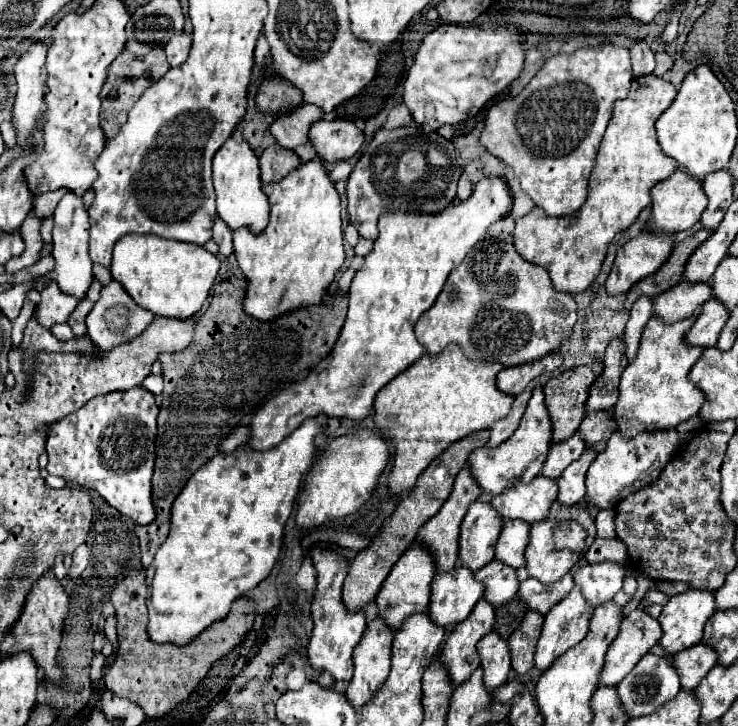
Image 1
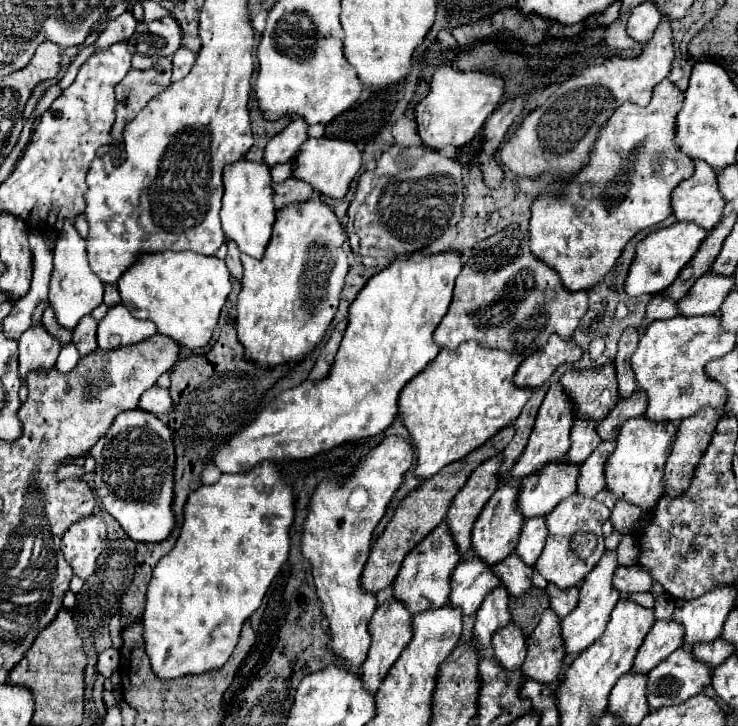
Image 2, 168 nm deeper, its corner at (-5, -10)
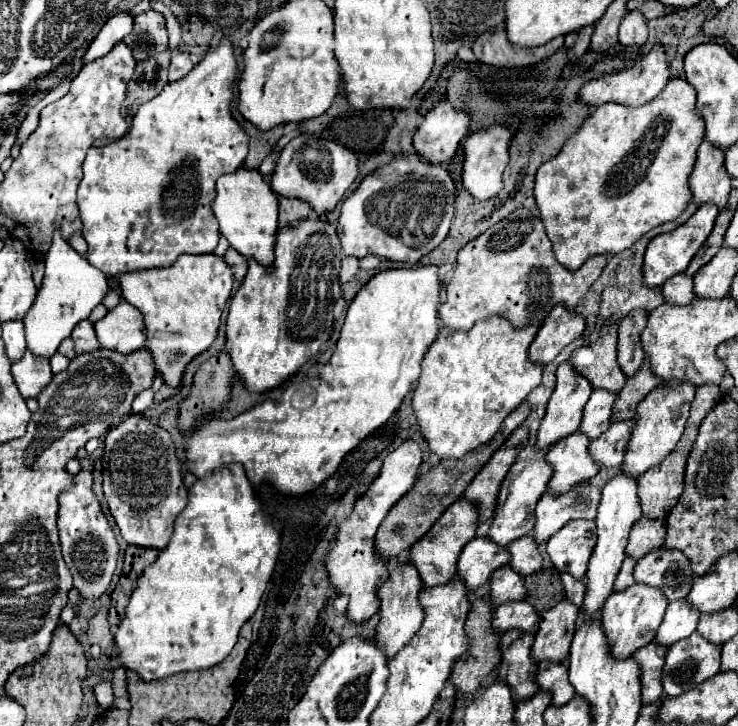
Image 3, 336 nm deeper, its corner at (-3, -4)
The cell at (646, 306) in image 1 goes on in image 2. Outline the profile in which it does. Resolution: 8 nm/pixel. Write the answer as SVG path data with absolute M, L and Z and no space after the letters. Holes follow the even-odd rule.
M656 294L656 296L650 300L650 304L648 304L646 318L644 318L644 324L642 324L642 326L646 328L652 320L666 320L666 318L678 316L678 306L676 306L676 304L678 304L678 302L668 300L668 298Z

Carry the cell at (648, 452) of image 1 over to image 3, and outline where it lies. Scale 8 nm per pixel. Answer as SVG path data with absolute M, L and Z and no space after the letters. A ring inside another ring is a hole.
M682 384L682 386L658 386L656 390L652 390L652 394L648 394L648 398L644 398L636 410L634 416L634 426L632 426L632 434L624 452L624 462L622 462L622 472L630 478L640 478L640 474L644 474L646 470L650 470L652 466L660 464L670 450L674 450L674 446L678 444L678 440L682 438L684 432L684 422L688 418L688 410L690 410L690 402L694 398L694 386L692 384Z

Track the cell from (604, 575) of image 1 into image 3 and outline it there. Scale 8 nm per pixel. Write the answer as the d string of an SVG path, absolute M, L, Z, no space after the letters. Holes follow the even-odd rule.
M652 550L636 562L634 580L660 588L668 600L680 600L690 592L692 586L690 562L678 550Z

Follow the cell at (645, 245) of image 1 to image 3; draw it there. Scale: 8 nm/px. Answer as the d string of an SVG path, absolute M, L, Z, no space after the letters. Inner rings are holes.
M702 204L688 222L684 222L682 226L678 226L672 232L666 234L658 234L650 240L646 254L644 254L644 266L642 266L642 278L644 284L650 288L658 288L662 286L668 278L684 272L692 260L692 256L698 252L698 248L704 244L704 240L710 236L712 228L714 228L714 220L718 216L718 208L710 206L710 204Z

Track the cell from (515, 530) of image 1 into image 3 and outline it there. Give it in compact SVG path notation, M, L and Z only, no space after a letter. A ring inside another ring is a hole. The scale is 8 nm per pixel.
M588 486L580 492L570 490L560 496L552 496L546 492L538 500L534 528L532 528L536 544L546 542L554 532L558 532L572 518L588 518L588 520L596 518L596 508L600 504L600 490Z

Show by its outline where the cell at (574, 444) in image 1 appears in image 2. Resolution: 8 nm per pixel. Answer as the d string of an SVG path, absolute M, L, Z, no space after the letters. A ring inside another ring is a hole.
M576 420L570 436L572 436L572 446L568 452L568 462L572 464L582 464L600 444L594 420Z

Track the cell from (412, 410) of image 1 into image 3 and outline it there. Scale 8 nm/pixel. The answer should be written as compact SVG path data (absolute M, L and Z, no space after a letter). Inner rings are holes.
M490 318L476 322L468 332L454 332L442 328L436 342L430 346L422 360L422 374L416 382L412 396L412 410L418 418L422 438L428 442L430 452L440 460L462 458L466 452L492 440L500 430L504 418L518 408L530 390L534 390L542 380L542 366L528 360L528 346L534 340L538 328L526 326L514 330L502 318Z

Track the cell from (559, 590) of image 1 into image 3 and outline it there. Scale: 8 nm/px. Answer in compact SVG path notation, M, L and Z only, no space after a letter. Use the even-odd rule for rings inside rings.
M562 574L562 584L564 584L564 590L566 590L566 600L570 600L574 606L582 606L582 598L584 598L584 582L582 580L576 580L572 578L570 574Z

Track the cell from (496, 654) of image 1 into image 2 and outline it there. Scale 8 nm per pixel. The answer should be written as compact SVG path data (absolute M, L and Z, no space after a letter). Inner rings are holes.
M510 622L508 626L500 628L492 636L492 648L494 648L494 656L496 656L498 664L502 664L502 668L506 668L506 670L520 668L526 658L526 636L524 636L522 628L518 628L516 624Z

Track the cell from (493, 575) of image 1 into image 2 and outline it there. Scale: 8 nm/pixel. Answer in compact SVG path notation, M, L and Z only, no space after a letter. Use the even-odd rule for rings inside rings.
M510 554L508 558L494 564L494 572L498 572L502 586L508 590L510 596L520 596L532 586L534 568L518 560L518 554Z

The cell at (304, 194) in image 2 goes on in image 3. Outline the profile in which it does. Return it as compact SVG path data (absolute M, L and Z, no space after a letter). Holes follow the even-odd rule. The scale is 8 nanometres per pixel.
M280 198L280 226L292 226L298 220L312 218L312 208L300 198Z

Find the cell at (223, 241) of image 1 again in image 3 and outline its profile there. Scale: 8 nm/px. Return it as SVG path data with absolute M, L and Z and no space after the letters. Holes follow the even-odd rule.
M228 248L226 254L224 254L224 260L230 264L230 268L232 268L232 272L234 272L234 278L236 278L238 282L242 282L244 274L246 274L246 258L244 258L238 250Z

